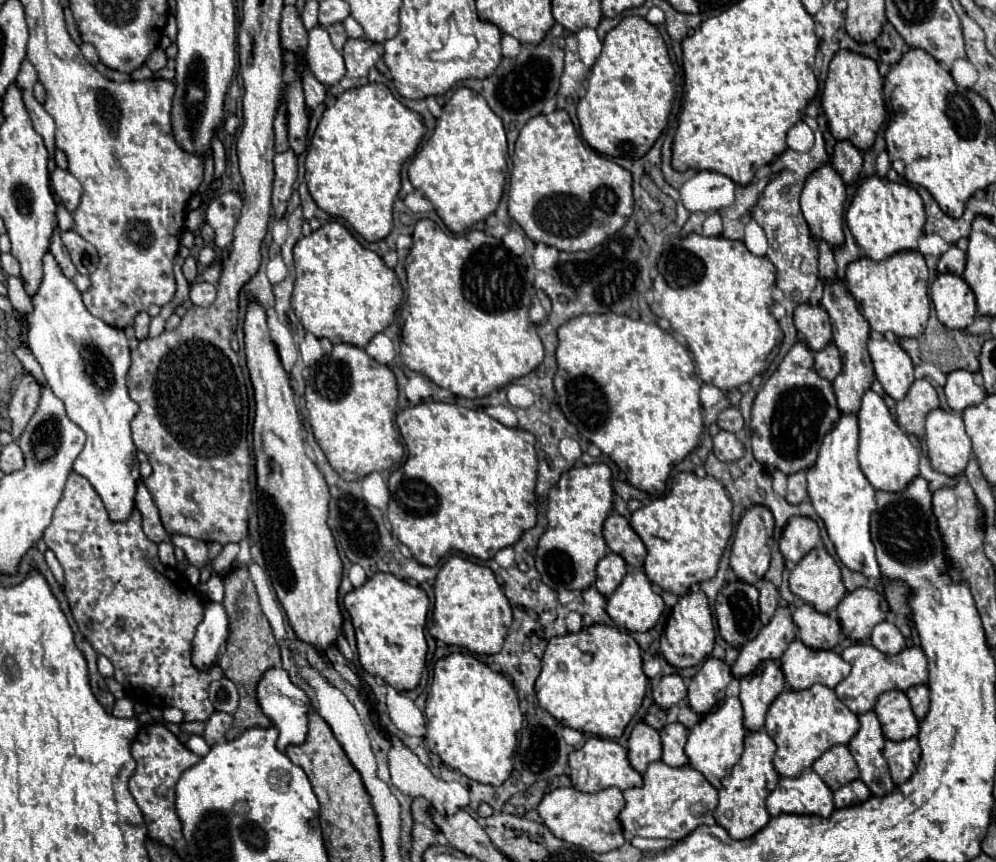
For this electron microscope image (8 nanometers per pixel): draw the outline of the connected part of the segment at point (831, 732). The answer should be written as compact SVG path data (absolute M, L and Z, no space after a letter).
M814 684L806 690L786 688L776 696L766 714L764 730L776 742L778 750L774 756L774 766L780 776L798 776L804 768L810 768L816 758L820 758L834 744L848 744L848 740L858 730L858 718L848 710L834 694L832 688L824 684Z

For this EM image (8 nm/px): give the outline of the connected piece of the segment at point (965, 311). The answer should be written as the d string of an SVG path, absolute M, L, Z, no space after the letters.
M940 274L930 286L938 320L948 328L968 328L976 316L976 298L962 276Z

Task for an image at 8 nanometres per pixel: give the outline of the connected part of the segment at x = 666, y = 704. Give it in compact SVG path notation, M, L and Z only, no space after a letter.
M678 674L662 676L660 682L658 682L658 684L654 686L654 690L652 690L654 702L656 702L660 708L664 708L664 710L676 706L682 698L686 698L686 694L688 694L688 690L686 690L686 686L684 686L682 676L678 676Z

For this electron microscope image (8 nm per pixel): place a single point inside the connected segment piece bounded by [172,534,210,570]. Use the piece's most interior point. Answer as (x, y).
(195, 550)

